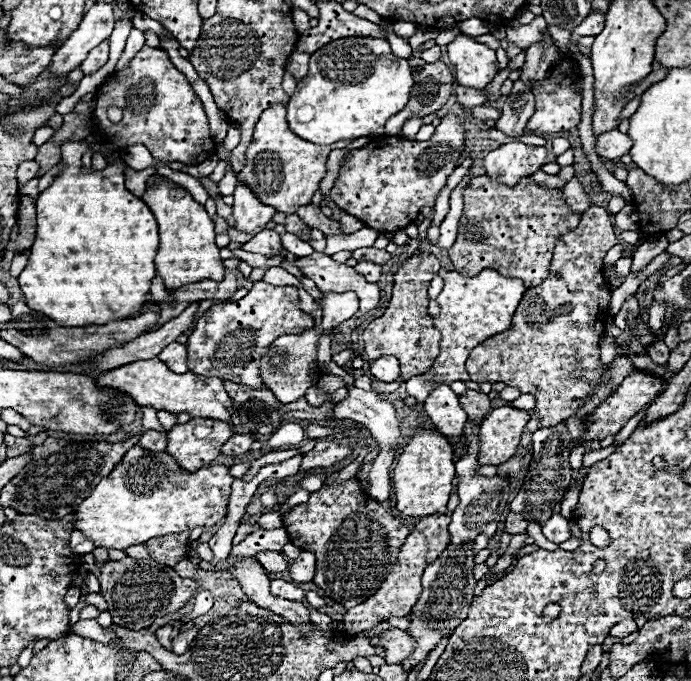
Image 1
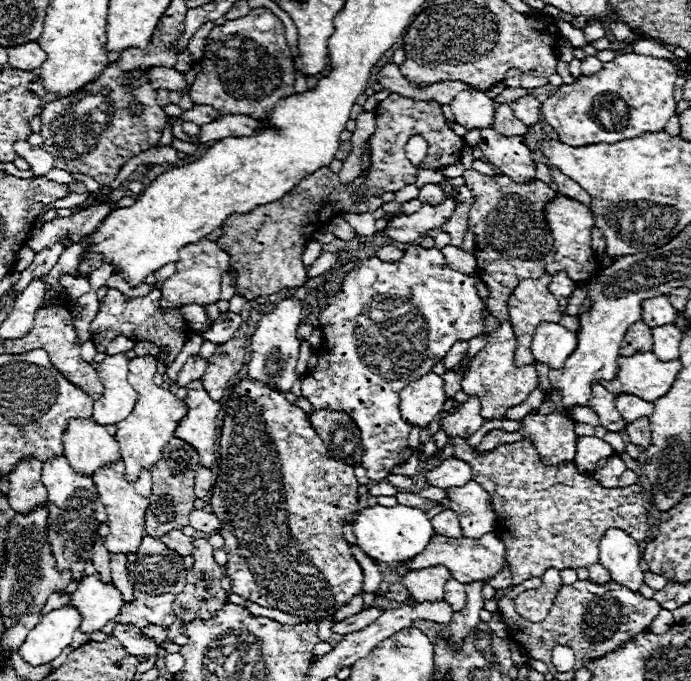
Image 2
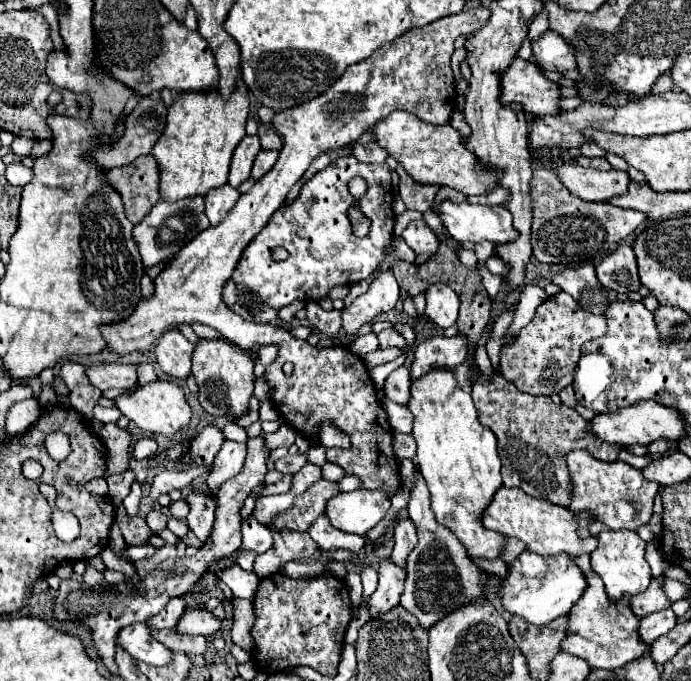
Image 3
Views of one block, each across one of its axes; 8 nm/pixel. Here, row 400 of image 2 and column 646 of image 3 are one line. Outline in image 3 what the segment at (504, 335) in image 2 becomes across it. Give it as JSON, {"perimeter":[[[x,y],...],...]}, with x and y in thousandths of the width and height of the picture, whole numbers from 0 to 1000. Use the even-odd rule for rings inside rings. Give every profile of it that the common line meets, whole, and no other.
{"perimeter":[[[828,661],[819,670],[825,705],[828,705],[828,737],[825,752],[854,752],[854,758],[883,778],[923,778],[944,758],[944,737],[955,714],[938,708],[929,693],[906,678],[868,678],[851,667],[851,661]]]}

